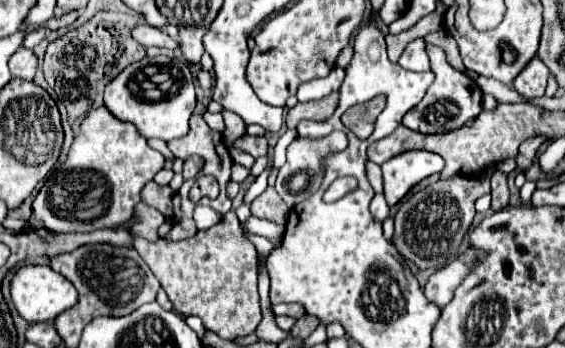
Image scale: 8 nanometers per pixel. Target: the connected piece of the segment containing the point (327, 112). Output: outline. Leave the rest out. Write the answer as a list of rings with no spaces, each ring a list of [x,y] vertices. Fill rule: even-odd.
[[[333,92],[331,96],[317,100],[317,102],[305,102],[305,104],[299,102],[295,108],[291,108],[287,112],[285,124],[287,124],[287,128],[297,128],[297,124],[305,118],[307,120],[325,120],[333,114],[335,108],[337,108],[337,92]]]

